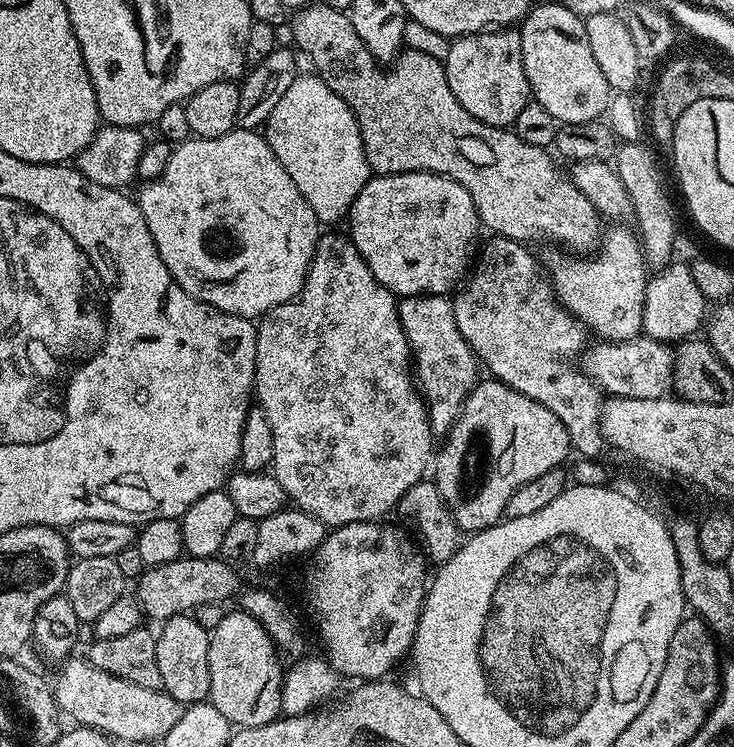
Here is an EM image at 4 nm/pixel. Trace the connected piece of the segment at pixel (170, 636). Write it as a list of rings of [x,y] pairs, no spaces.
[[[195,615],[171,616],[159,625],[158,674],[162,674],[162,689],[174,697],[179,704],[203,704],[210,690],[210,642],[209,629],[197,622]]]

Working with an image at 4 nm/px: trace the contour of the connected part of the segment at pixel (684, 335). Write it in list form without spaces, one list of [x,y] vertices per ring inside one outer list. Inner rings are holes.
[[[672,262],[649,279],[644,291],[644,304],[638,313],[643,335],[665,342],[679,342],[695,337],[699,333],[696,331],[699,328],[701,331],[706,320],[704,307],[706,301],[702,290],[698,290],[698,282],[694,282],[691,267],[687,263]]]

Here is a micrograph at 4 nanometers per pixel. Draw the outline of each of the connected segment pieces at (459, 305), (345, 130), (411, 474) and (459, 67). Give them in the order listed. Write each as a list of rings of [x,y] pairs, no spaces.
[[[497,235],[488,239],[492,240],[485,244],[483,241],[470,275],[452,300],[454,322],[458,322],[462,338],[466,338],[466,342],[476,353],[477,361],[483,367],[485,364],[495,379],[518,390],[518,394],[526,394],[526,398],[542,402],[542,406],[554,410],[554,414],[558,414],[558,422],[566,426],[572,448],[581,457],[599,457],[599,452],[606,448],[605,438],[600,433],[602,393],[594,381],[573,363],[590,344],[588,329],[577,316],[572,316],[560,305],[547,275],[542,271],[541,261],[539,264],[524,249],[527,247],[521,241]]]
[[[300,74],[294,82],[290,82],[290,90],[282,94],[278,106],[274,106],[270,114],[266,125],[266,139],[278,162],[286,166],[286,174],[290,174],[294,186],[298,186],[302,198],[310,202],[310,210],[314,210],[321,225],[328,226],[339,220],[341,223],[347,217],[354,198],[370,179],[370,169],[366,162],[366,150],[362,146],[362,134],[350,106],[346,106],[346,102],[342,102],[342,98],[338,98],[338,94],[334,94],[334,90],[330,90],[330,86],[326,86],[319,75],[311,75]]]
[[[323,233],[315,246],[308,267],[307,278],[300,293],[292,300],[279,304],[259,317],[256,324],[256,386],[254,389],[258,407],[265,412],[273,435],[274,450],[270,465],[273,476],[282,482],[289,501],[299,511],[318,518],[329,529],[341,528],[350,522],[379,521],[387,512],[391,513],[399,504],[402,494],[410,490],[418,481],[425,479],[427,470],[434,460],[434,437],[428,421],[428,408],[424,398],[416,387],[412,370],[412,354],[408,350],[408,339],[402,330],[397,297],[388,288],[382,286],[368,266],[351,239],[338,234]]]
[[[489,30],[455,37],[448,45],[444,69],[454,98],[458,98],[465,110],[484,124],[495,128],[515,125],[522,106],[530,102],[532,87],[526,78],[519,31]]]

